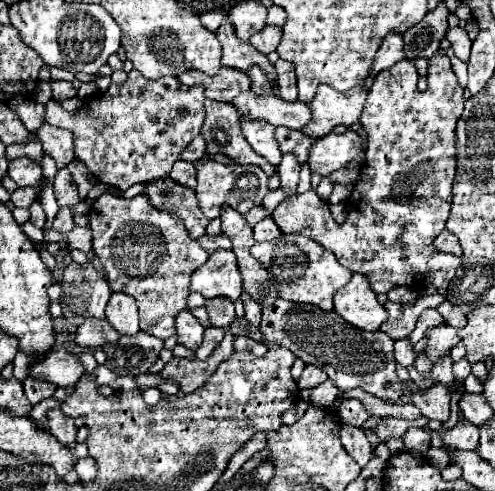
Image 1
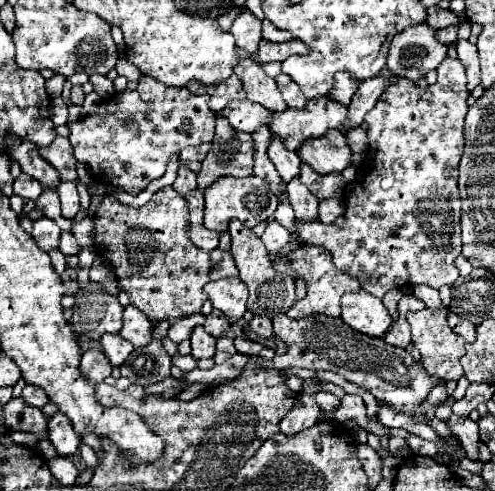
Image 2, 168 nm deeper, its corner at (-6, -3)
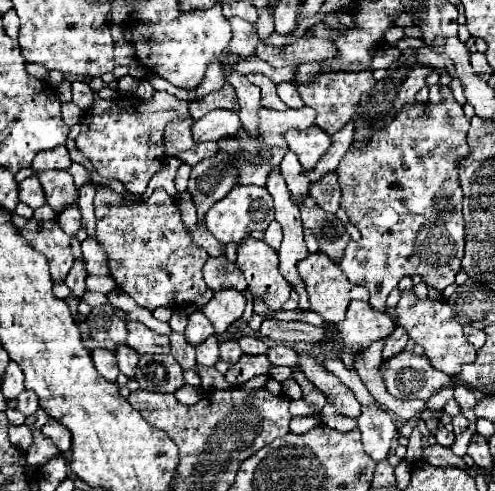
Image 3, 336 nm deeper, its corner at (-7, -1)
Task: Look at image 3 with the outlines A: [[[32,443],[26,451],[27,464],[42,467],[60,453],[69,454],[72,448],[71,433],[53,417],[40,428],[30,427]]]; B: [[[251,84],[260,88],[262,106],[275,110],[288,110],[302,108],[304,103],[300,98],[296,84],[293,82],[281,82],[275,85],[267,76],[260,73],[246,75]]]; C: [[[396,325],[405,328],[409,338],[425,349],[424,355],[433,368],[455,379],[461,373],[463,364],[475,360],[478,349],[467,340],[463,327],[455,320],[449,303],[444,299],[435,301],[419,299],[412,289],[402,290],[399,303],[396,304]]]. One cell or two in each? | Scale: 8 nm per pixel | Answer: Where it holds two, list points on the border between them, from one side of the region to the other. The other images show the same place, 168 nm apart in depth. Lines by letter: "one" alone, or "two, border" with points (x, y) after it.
A: two, border (39, 429), (51, 440), (60, 452)
B: two, border (276, 85), (275, 88), (278, 96), (288, 108)
C: one

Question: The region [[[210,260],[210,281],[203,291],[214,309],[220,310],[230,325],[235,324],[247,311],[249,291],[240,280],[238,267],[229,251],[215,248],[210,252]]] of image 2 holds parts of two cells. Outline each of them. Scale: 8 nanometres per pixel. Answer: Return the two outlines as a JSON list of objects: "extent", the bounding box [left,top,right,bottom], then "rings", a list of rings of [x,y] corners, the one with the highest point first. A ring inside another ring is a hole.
[{"extent":[210,248,239,281],"rings":[[[215,248],[210,252],[210,260],[210,281],[239,277],[238,267],[229,251]]]},{"extent":[203,277,249,325],"rings":[[[239,277],[208,281],[203,291],[214,309],[220,310],[228,318],[230,325],[243,319],[249,291]]]}]

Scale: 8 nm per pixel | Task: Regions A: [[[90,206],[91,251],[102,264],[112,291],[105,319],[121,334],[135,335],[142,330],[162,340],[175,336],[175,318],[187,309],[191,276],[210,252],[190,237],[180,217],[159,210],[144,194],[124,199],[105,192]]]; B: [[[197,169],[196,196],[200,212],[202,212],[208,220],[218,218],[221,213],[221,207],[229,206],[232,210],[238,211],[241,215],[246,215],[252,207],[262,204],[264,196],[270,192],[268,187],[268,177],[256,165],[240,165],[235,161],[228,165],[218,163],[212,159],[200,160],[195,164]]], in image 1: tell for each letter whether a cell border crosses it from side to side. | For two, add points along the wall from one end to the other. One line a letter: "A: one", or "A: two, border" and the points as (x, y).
A: two, border (112, 292), (121, 291), (129, 294), (134, 299), (139, 329)
B: one

